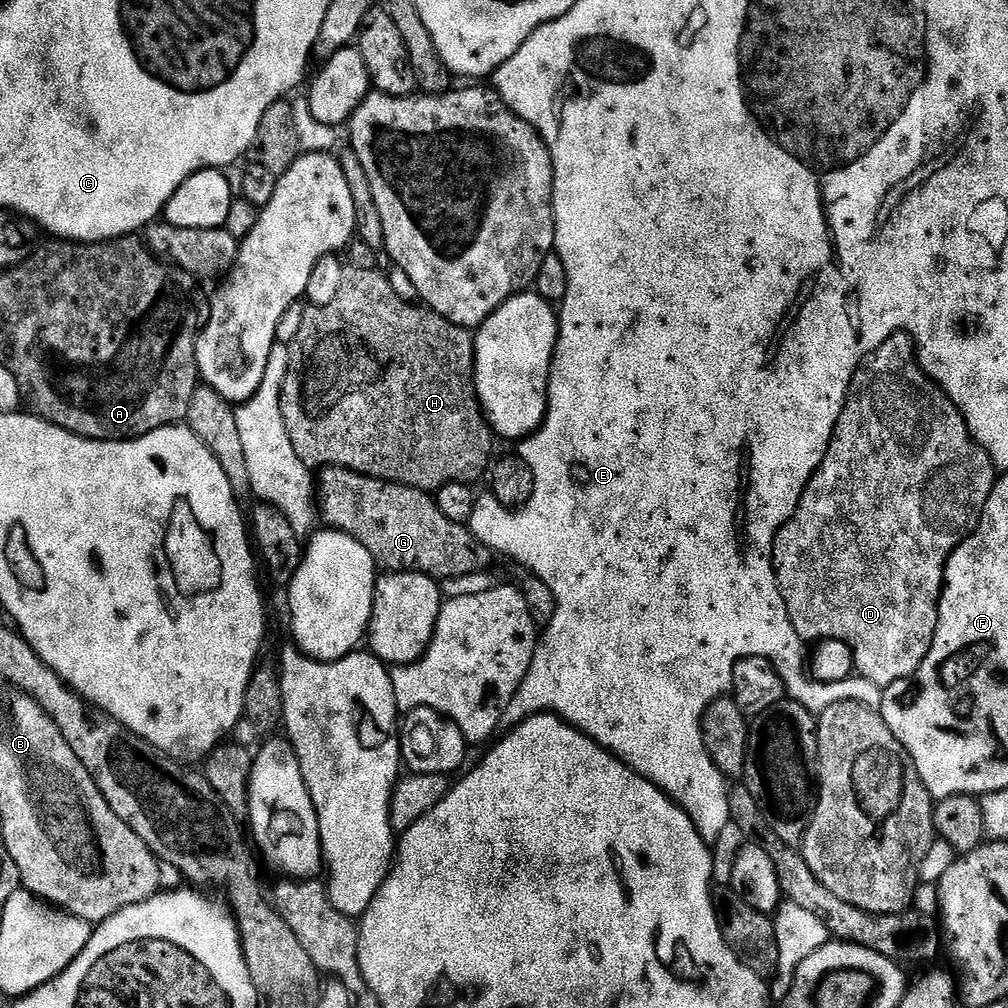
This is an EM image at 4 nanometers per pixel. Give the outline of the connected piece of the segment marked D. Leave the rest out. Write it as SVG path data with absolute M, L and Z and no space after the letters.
M904 332L887 336L854 374L852 384L848 388L848 399L844 401L844 409L838 418L836 429L832 432L832 441L828 443L824 461L808 479L808 485L800 495L795 514L780 527L772 542L772 568L776 571L776 585L782 594L782 602L797 634L806 642L821 640L846 642L846 646L850 646L852 651L855 671L877 684L881 690L899 680L911 681L934 642L940 609L940 591L944 589L944 567L948 565L948 559L952 557L955 548L970 533L976 531L980 515L984 512L997 479L996 465L973 440L960 411L920 371L920 366L914 359L914 345L911 338Z

